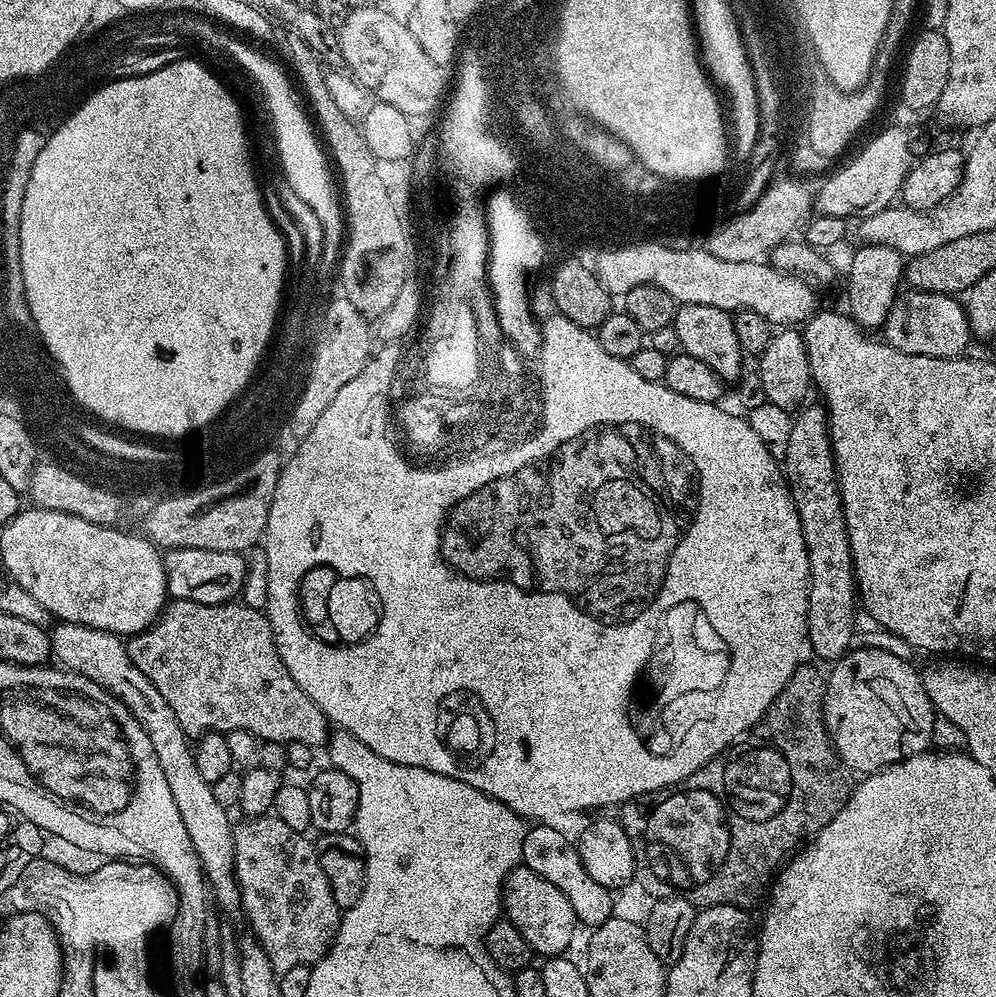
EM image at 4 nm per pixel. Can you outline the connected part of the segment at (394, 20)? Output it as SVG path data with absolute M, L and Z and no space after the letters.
M367 4L349 9L347 14L337 29L339 44L346 68L365 91L376 92L381 103L394 106L411 120L438 112L450 88L447 69L423 53L407 23L384 8Z

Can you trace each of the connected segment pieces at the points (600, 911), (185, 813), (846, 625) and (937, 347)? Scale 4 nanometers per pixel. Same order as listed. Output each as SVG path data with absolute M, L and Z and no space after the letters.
M540 822L529 827L526 838L522 842L522 854L524 855L523 867L534 870L546 882L558 886L562 894L566 894L567 901L574 908L574 914L581 925L589 924L589 929L595 930L606 923L612 915L613 889L606 886L598 886L590 874L586 874L586 866L582 866L582 858L578 854L575 843L567 840L562 833L548 822Z
M60 622L51 629L50 635L52 656L60 659L59 663L67 671L90 678L90 682L98 682L98 686L106 689L111 696L117 696L146 730L154 746L158 766L162 766L162 774L166 777L166 786L170 786L170 794L178 805L178 814L182 814L182 822L186 822L186 834L190 834L190 842L194 842L211 899L215 907L217 904L226 915L239 917L242 909L234 866L234 824L228 821L229 809L218 804L212 785L202 778L193 745L188 745L191 744L189 737L185 736L182 726L178 726L178 718L174 718L174 710L170 710L166 698L162 698L154 682L150 682L150 678L146 678L146 674L142 674L134 662L130 662L127 643L112 632L85 624Z
M816 402L816 404L811 404L809 403L807 406L801 407L795 413L792 429L790 430L790 438L782 453L782 471L784 473L784 479L788 482L788 488L792 492L792 501L798 510L798 522L802 522L802 538L806 542L806 558L808 559L808 639L806 644L810 652L812 648L813 654L818 659L835 662L841 656L848 655L854 644L854 641L852 641L852 627L856 624L856 608L858 612L858 585L856 583L856 573L852 566L852 551L850 550L850 538L848 537L848 527L846 526L846 518L844 517L844 503L842 502L842 494L840 493L840 480L836 476L836 459L832 453L832 437L828 435L828 410L824 407L823 403Z
M904 290L897 295L884 323L882 336L892 347L906 354L934 358L960 356L970 341L964 305L956 296L915 290Z

